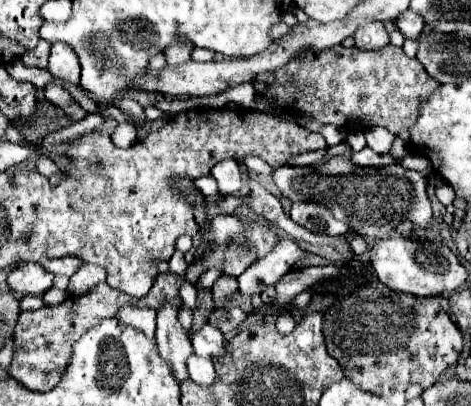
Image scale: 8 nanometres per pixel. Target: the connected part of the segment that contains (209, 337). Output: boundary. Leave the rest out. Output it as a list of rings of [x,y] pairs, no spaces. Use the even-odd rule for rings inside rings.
[[[206,322],[196,334],[192,334],[194,352],[206,358],[218,358],[224,354],[224,334],[210,322]]]

